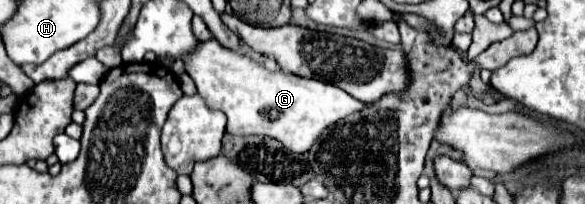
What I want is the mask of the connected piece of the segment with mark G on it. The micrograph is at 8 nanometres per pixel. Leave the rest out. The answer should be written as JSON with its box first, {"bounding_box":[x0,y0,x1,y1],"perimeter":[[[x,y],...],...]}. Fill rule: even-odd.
{"bounding_box":[184,39,366,153],"perimeter":[[[216,39],[198,43],[184,63],[186,73],[194,79],[206,105],[228,117],[228,133],[272,137],[288,151],[296,153],[306,153],[328,125],[366,107],[366,103],[356,101],[340,87],[326,81],[298,77],[282,69],[268,71],[250,57],[234,49],[224,49]]]}

